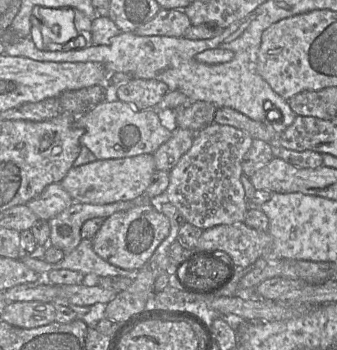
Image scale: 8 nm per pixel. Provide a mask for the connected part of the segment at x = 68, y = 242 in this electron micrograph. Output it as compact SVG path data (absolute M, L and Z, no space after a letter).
M144 192L140 197L130 201L94 205L73 203L69 208L48 220L50 226L49 244L61 249L65 255L72 252L80 243L83 223L91 218L108 218L118 211L126 211L140 205L150 205L151 200Z

